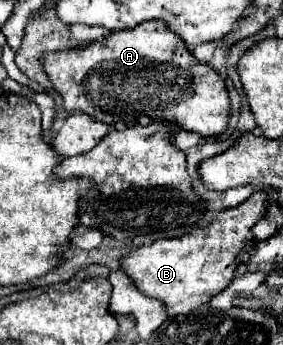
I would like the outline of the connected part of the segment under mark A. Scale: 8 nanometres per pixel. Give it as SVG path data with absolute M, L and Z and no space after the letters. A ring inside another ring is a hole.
M146 21L142 25L136 25L134 29L114 31L104 39L84 43L82 47L44 53L42 69L48 75L52 89L64 99L62 107L70 115L82 111L92 119L108 125L118 121L132 125L144 115L146 119L166 121L170 125L176 125L178 129L194 131L202 137L222 133L228 123L230 105L222 79L214 69L198 63L188 53L188 47L182 45L182 39L176 37L162 21Z

